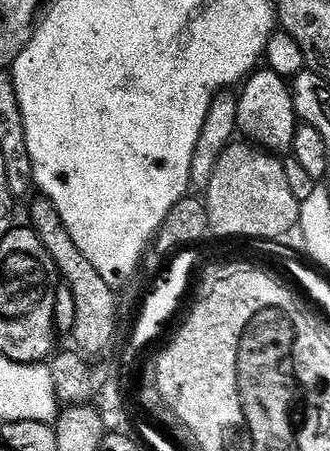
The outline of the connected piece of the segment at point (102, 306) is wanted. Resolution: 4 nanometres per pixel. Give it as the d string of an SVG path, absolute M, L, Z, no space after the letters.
M58 213L52 215L52 219L33 219L30 226L46 245L50 257L56 262L57 272L76 298L74 329L70 332L71 338L76 338L75 346L88 357L103 356L100 354L116 339L116 322L120 319L120 307L116 304L118 291L102 279L98 269L78 249Z

